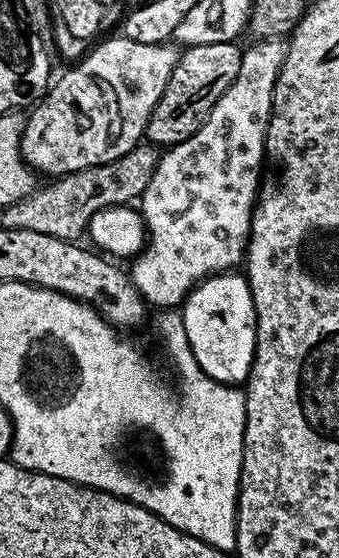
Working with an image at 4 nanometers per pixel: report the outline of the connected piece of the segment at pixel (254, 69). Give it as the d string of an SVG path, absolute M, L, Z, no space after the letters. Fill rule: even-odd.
M280 39L249 45L249 49L242 52L242 63L234 83L226 87L222 99L214 103L210 115L190 139L167 146L161 152L158 167L154 167L154 175L150 175L150 183L146 183L146 191L138 199L146 244L131 262L130 276L141 297L149 306L157 305L157 310L168 311L183 306L188 294L205 277L235 270L239 266L236 264L245 260L248 235L252 232L252 210L261 188L260 164L266 161L264 136L268 130L268 117L272 114L274 83L284 62L286 48Z

